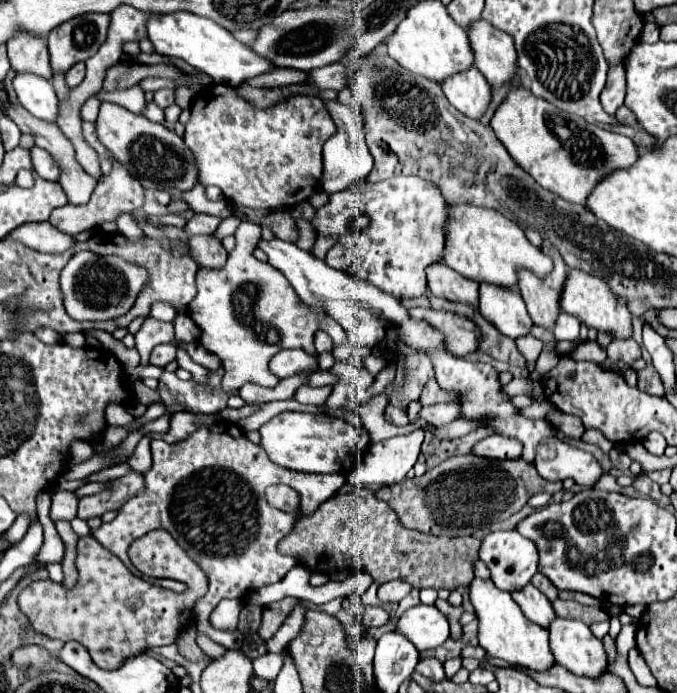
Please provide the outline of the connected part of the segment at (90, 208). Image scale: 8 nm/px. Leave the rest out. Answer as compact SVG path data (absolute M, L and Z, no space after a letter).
M112 158L112 172L108 176L102 176L90 202L84 204L84 206L72 206L72 204L66 204L62 208L56 208L50 216L50 224L56 226L60 232L64 234L78 234L78 232L84 232L84 230L90 230L90 228L96 228L100 226L102 222L110 222L110 220L116 220L116 216L120 212L132 212L136 208L142 208L142 198L144 194L144 188L142 184L116 160Z

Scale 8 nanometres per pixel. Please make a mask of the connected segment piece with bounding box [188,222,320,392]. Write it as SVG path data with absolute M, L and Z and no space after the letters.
M240 222L236 228L236 246L228 254L226 266L218 270L200 268L196 274L198 294L188 304L188 316L200 328L198 344L222 360L226 392L238 392L246 382L274 388L278 378L268 370L268 362L284 348L302 348L306 354L316 356L314 336L318 332L320 310L316 312L302 304L280 272L252 256L258 246L260 232L260 226Z

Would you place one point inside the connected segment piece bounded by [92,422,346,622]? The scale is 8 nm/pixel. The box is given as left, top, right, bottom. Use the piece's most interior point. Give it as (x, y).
(208, 491)

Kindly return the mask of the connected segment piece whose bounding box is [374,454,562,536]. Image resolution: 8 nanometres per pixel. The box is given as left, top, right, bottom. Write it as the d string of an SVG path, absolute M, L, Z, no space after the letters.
M466 454L466 456L454 456L444 460L442 464L428 470L424 476L420 476L418 482L414 478L410 480L406 478L394 484L394 488L382 486L380 490L374 492L374 496L378 500L384 500L390 508L394 508L402 526L410 530L418 530L418 532L434 534L434 536L474 536L486 530L490 524L502 522L510 518L512 514L516 514L528 502L532 494L538 494L538 492L554 494L560 490L562 490L562 482L546 482L544 478L538 478L538 472L534 470L534 466L524 462L522 458L520 460L488 460L474 454Z

